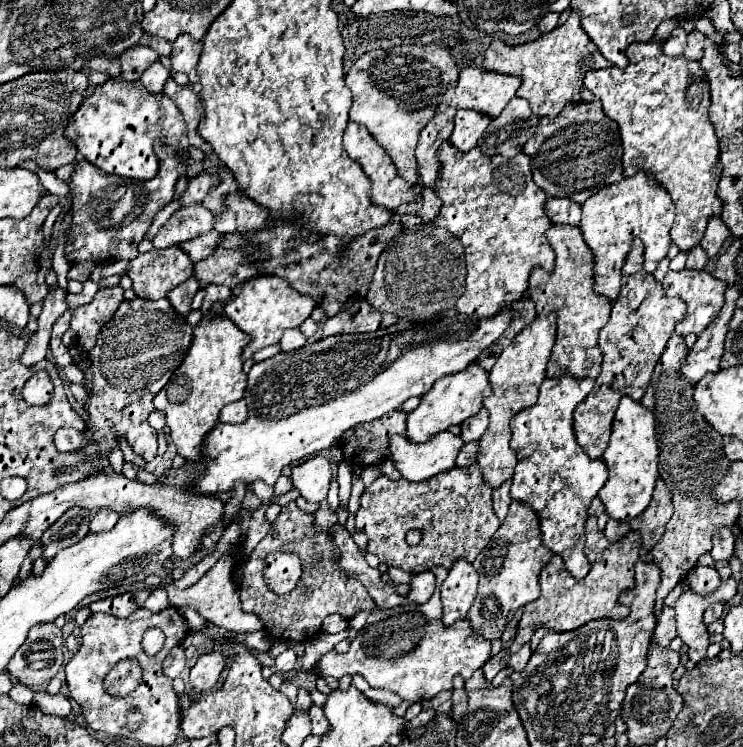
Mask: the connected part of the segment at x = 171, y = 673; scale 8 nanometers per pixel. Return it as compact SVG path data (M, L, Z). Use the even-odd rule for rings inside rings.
M175 646L165 662L163 662L163 672L169 676L169 678L177 678L181 674L181 670L185 668L185 648L183 646Z

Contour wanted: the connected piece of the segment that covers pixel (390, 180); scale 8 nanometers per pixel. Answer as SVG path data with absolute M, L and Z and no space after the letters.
M349 122L345 136L343 136L343 148L349 154L349 158L353 158L355 162L361 164L363 172L367 174L367 178L371 180L371 202L377 206L383 206L387 210L391 210L393 216L403 216L403 214L417 214L421 210L421 194L415 194L413 186L407 184L403 178L397 176L395 166L391 162L391 158L387 156L387 152L375 142L373 136L369 136L367 128L363 128L361 124Z

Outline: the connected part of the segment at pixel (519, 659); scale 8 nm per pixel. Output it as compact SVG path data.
M523 644L523 648L521 648L519 652L515 652L515 654L509 658L509 666L511 666L513 670L521 672L521 670L525 668L529 656L531 656L531 648L529 648L529 644Z

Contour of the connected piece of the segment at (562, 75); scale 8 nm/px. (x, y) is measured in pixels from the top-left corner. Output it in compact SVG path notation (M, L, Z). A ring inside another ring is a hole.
M573 12L565 24L557 26L553 32L539 36L533 42L509 46L501 40L493 40L485 52L483 66L487 70L495 70L501 74L515 74L519 76L521 90L517 90L519 98L525 98L531 110L537 116L557 116L565 104L581 102L581 88L585 72L609 68L603 54L597 50L595 42L583 32L579 24L579 14Z

